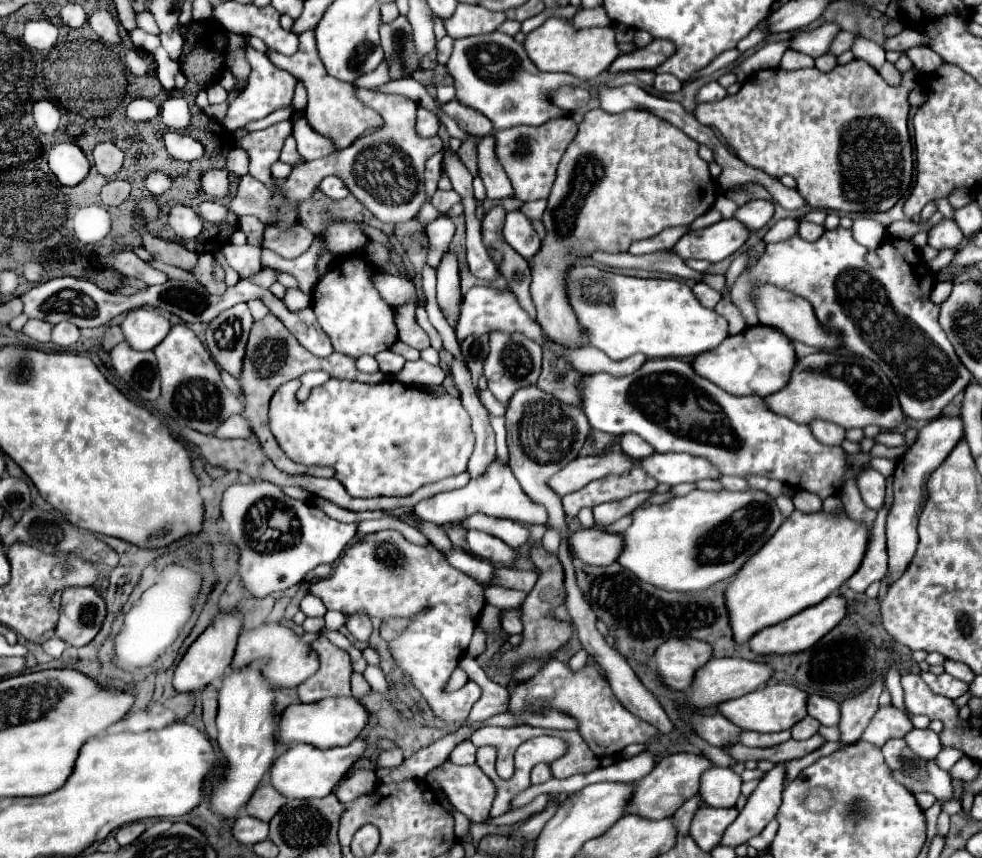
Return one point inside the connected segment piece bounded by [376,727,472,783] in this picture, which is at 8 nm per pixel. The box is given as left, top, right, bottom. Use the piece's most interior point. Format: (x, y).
(420, 764)

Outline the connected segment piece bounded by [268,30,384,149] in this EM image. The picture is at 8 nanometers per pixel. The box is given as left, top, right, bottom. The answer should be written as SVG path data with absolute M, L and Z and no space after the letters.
M308 30L299 35L299 48L296 55L286 57L286 55L280 55L276 53L274 49L268 49L268 59L280 67L280 69L286 69L288 73L292 73L298 81L302 81L306 91L308 91L308 107L304 111L306 119L310 121L310 125L322 133L322 135L328 135L336 145L338 149L344 149L348 147L356 137L360 137L362 133L370 131L370 129L378 129L384 125L382 117L362 105L356 97L354 97L354 87L350 83L344 83L344 81L338 81L334 77L330 77L322 65L322 59L318 55L316 48L316 40L313 30Z

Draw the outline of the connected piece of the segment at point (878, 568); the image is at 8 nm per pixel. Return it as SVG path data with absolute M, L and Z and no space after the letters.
M886 507L878 511L878 517L872 527L872 535L868 541L866 555L856 569L856 573L846 581L854 591L866 591L866 587L874 581L880 581L888 569L888 553L886 553Z

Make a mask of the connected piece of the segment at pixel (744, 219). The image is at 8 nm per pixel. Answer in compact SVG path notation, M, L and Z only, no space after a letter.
M754 199L754 201L748 201L746 205L738 207L734 213L734 219L738 219L750 231L758 231L772 219L772 215L774 215L774 205L770 201Z

